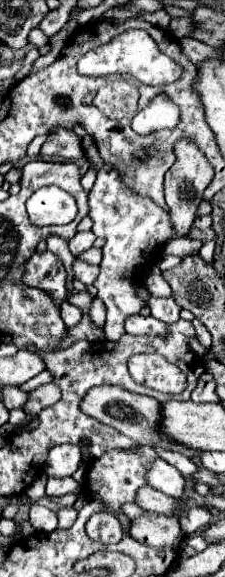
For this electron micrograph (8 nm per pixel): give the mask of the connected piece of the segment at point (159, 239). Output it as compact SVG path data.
M103 165L97 171L97 181L89 193L89 207L89 217L93 221L91 231L97 237L105 237L107 241L103 247L101 273L93 283L99 291L97 299L101 299L107 309L107 323L103 331L107 341L119 341L125 333L125 319L137 315L147 305L147 301L139 299L135 291L139 273L145 271L145 267L153 265L163 245L173 237L173 229L169 213L153 203L153 199L133 193L129 187L125 187L119 173L111 165Z

